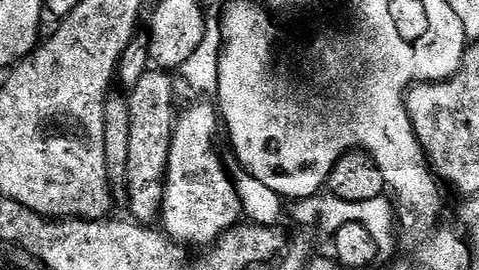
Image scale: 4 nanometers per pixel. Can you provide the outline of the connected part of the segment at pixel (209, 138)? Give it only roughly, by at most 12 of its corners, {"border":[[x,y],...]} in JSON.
{"border":[[219,113],[173,127],[159,225],[212,245],[243,217],[217,154]]}

